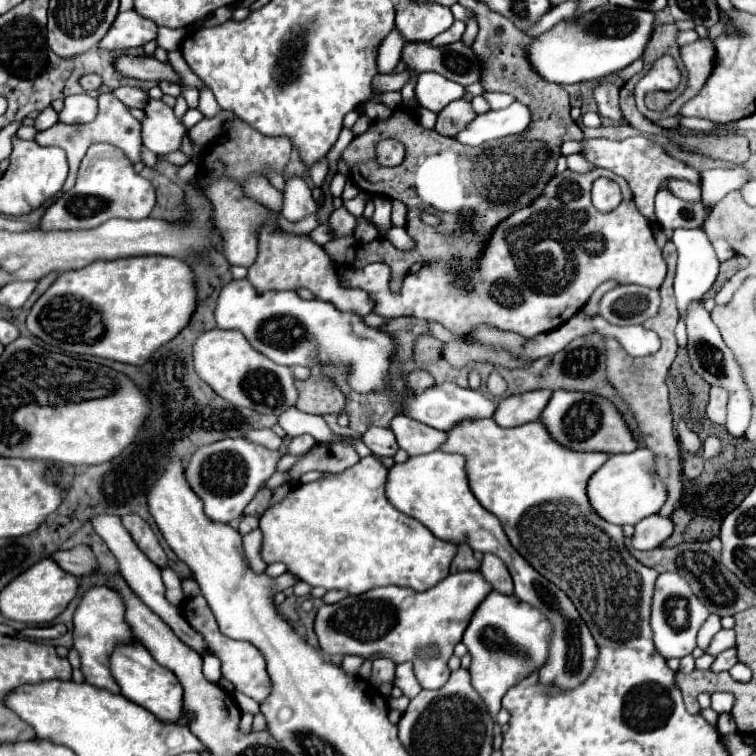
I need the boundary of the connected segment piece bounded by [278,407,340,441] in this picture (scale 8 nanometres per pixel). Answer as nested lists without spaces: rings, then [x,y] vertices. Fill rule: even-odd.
[[[290,407],[290,411],[284,411],[284,415],[280,417],[278,423],[290,437],[310,433],[316,437],[316,441],[340,439],[340,435],[336,435],[328,429],[328,425],[324,423],[324,419],[320,415],[308,415],[308,413],[298,411],[296,407]]]

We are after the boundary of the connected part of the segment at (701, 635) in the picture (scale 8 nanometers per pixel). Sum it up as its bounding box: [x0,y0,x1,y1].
[698,615,722,651]

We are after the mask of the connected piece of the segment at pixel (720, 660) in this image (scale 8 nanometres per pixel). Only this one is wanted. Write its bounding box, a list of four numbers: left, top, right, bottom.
[710,649,738,671]

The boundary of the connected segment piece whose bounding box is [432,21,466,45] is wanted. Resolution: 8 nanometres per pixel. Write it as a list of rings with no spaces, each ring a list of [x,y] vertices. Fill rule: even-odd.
[[[454,21],[454,25],[450,29],[446,29],[444,33],[440,33],[438,37],[432,39],[434,45],[446,45],[446,43],[454,43],[454,41],[460,41],[462,33],[464,33],[466,25],[462,21]]]

